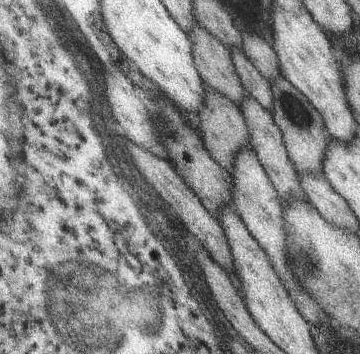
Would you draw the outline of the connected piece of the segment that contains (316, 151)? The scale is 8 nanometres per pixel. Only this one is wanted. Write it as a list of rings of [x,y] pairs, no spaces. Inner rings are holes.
[[[278,75],[270,84],[273,96],[270,111],[274,122],[281,130],[288,158],[298,173],[321,172],[323,154],[330,140],[322,116],[311,102],[282,75]]]

